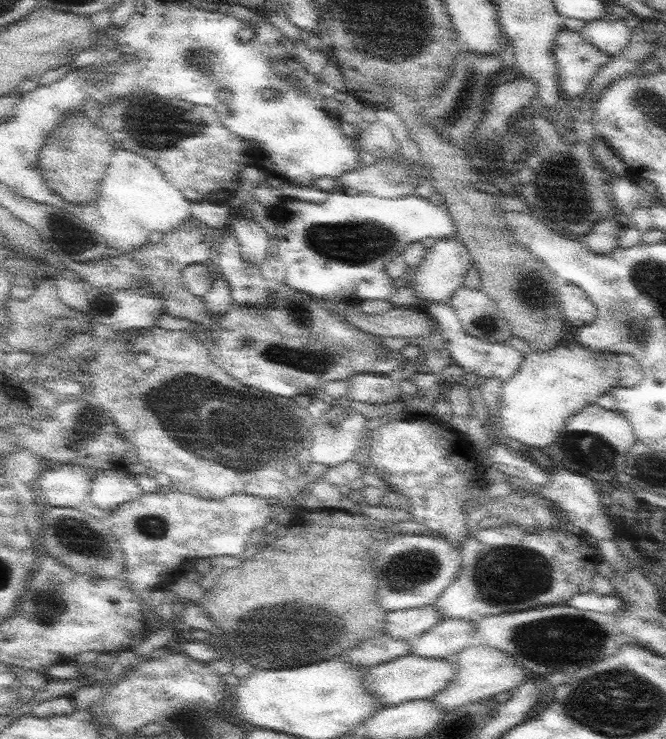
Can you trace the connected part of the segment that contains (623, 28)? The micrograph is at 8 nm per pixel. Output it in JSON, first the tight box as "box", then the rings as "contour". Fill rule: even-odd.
{"box":[579,18,634,57],"contour":[[[600,18],[586,22],[584,30],[579,33],[595,47],[601,48],[613,57],[628,46],[633,31],[634,29],[628,27],[624,20],[616,22]]]}

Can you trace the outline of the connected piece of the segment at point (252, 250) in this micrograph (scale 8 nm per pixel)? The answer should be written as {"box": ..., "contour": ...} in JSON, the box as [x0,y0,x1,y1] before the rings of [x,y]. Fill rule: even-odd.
{"box":[229,212,270,265],"contour":[[[238,212],[234,214],[229,227],[237,236],[240,254],[246,262],[261,265],[270,257],[268,233],[257,221],[248,219]]]}

